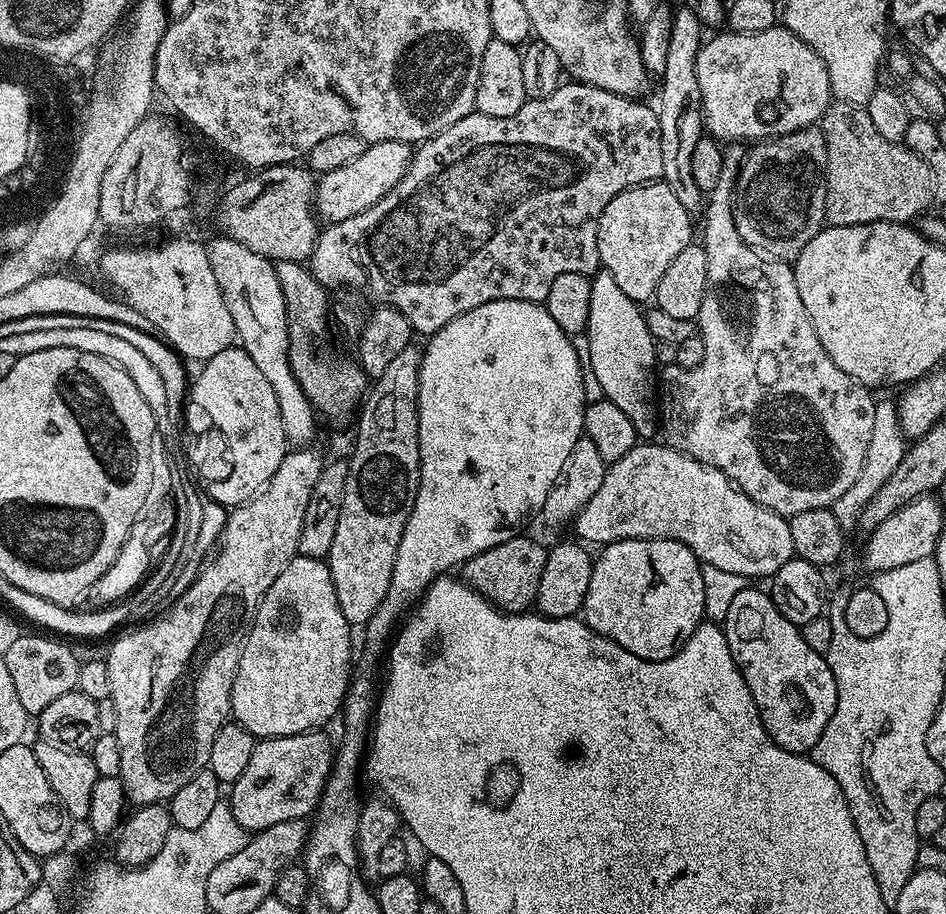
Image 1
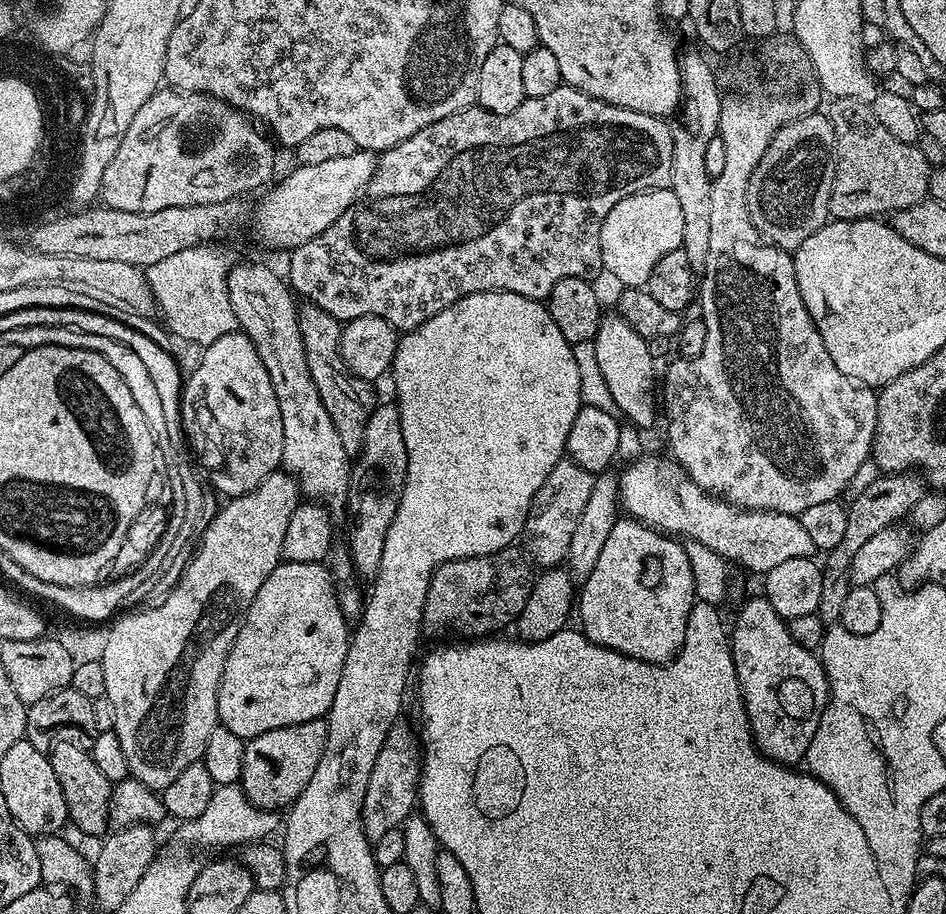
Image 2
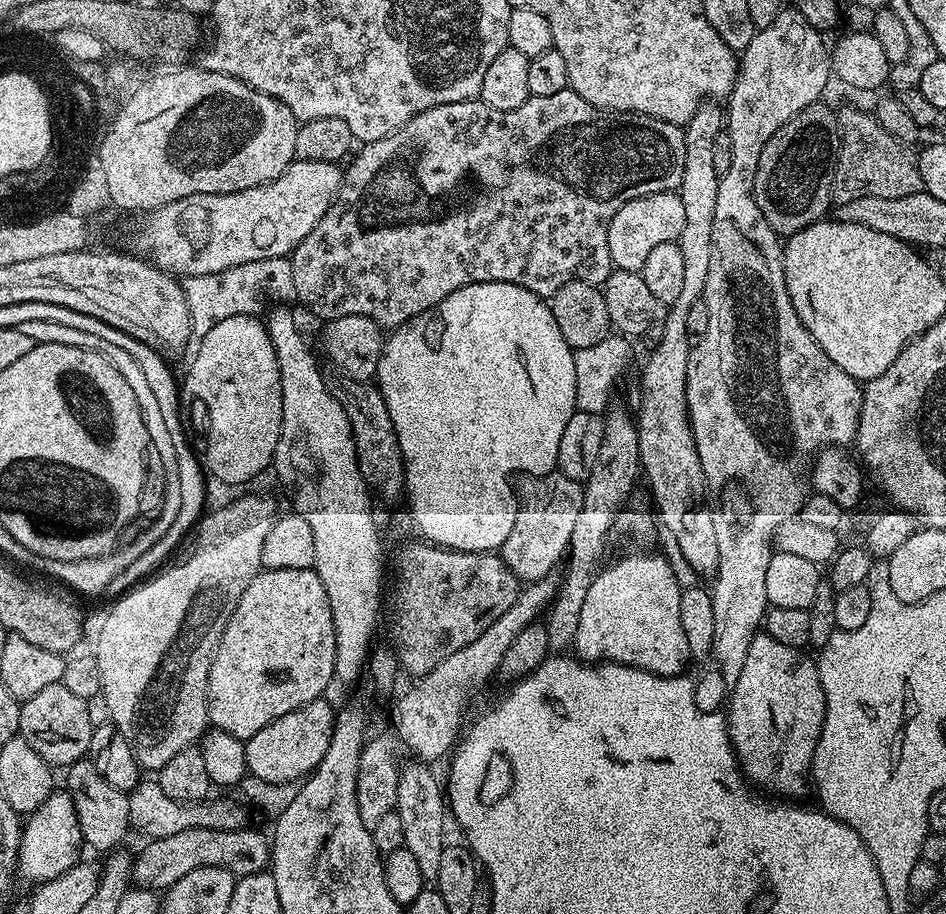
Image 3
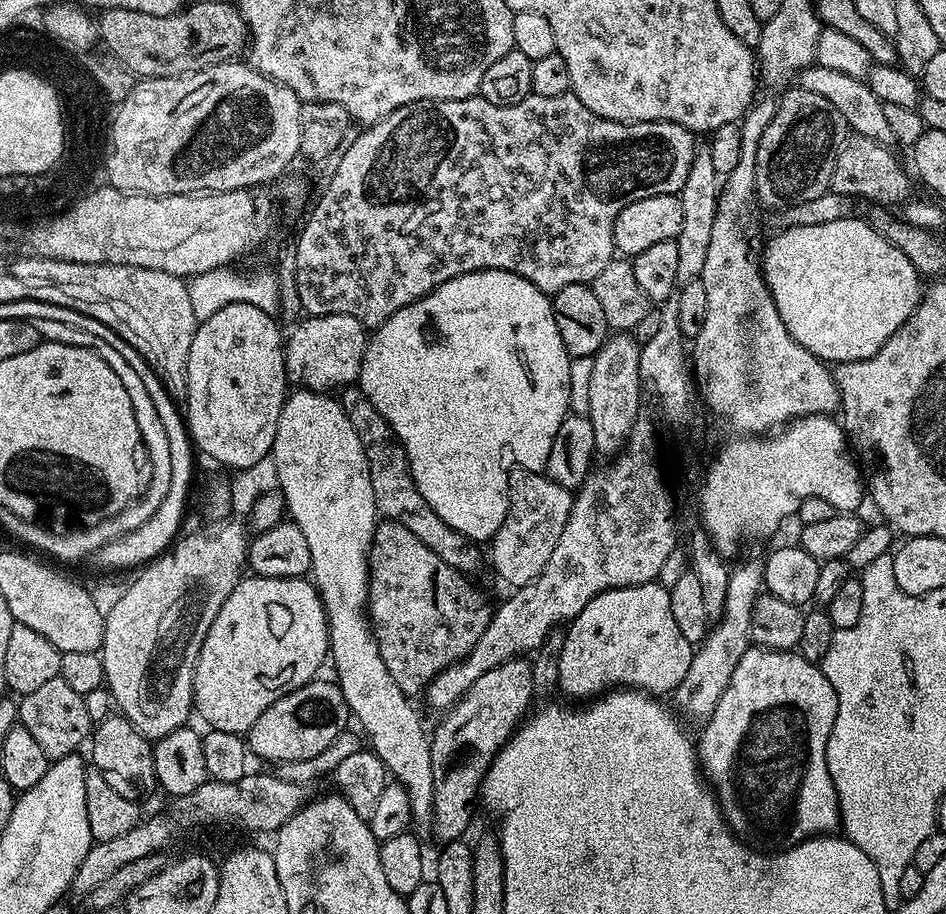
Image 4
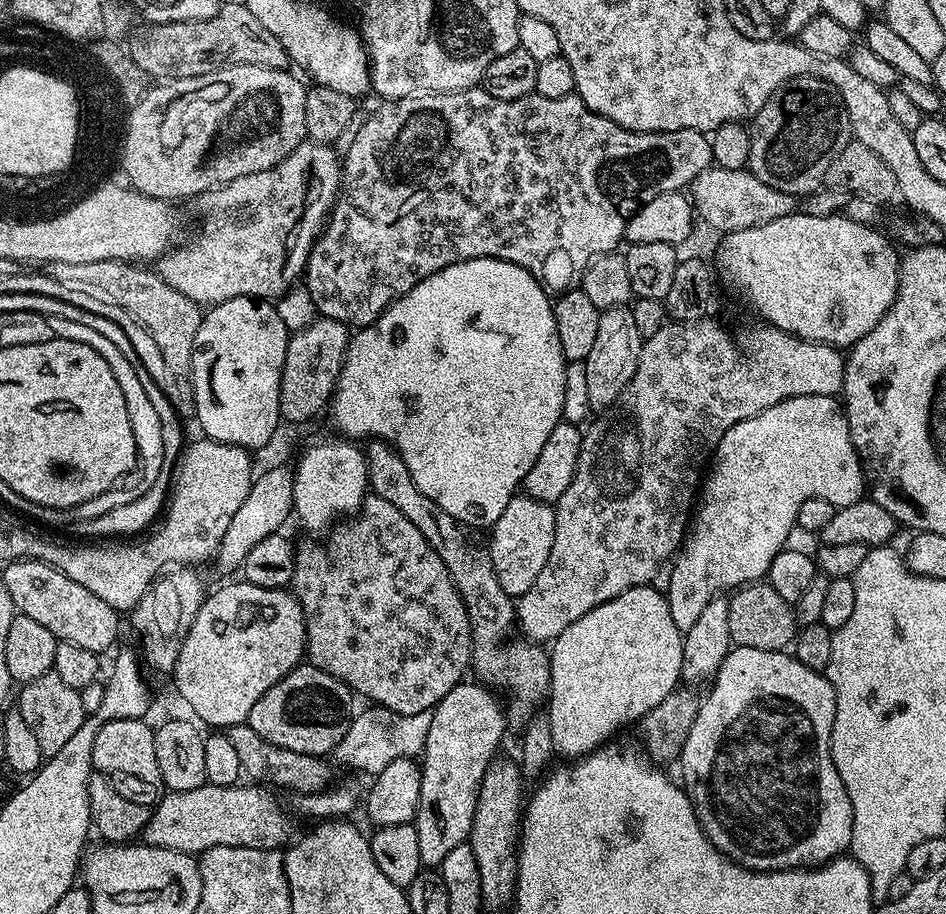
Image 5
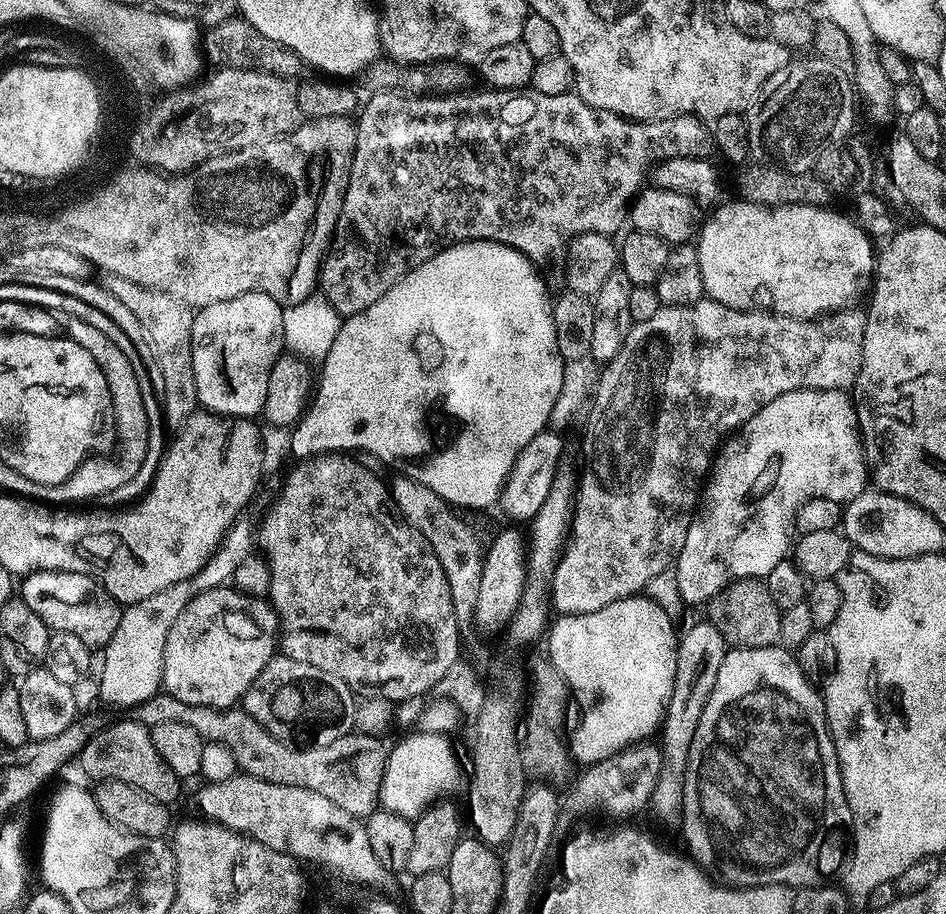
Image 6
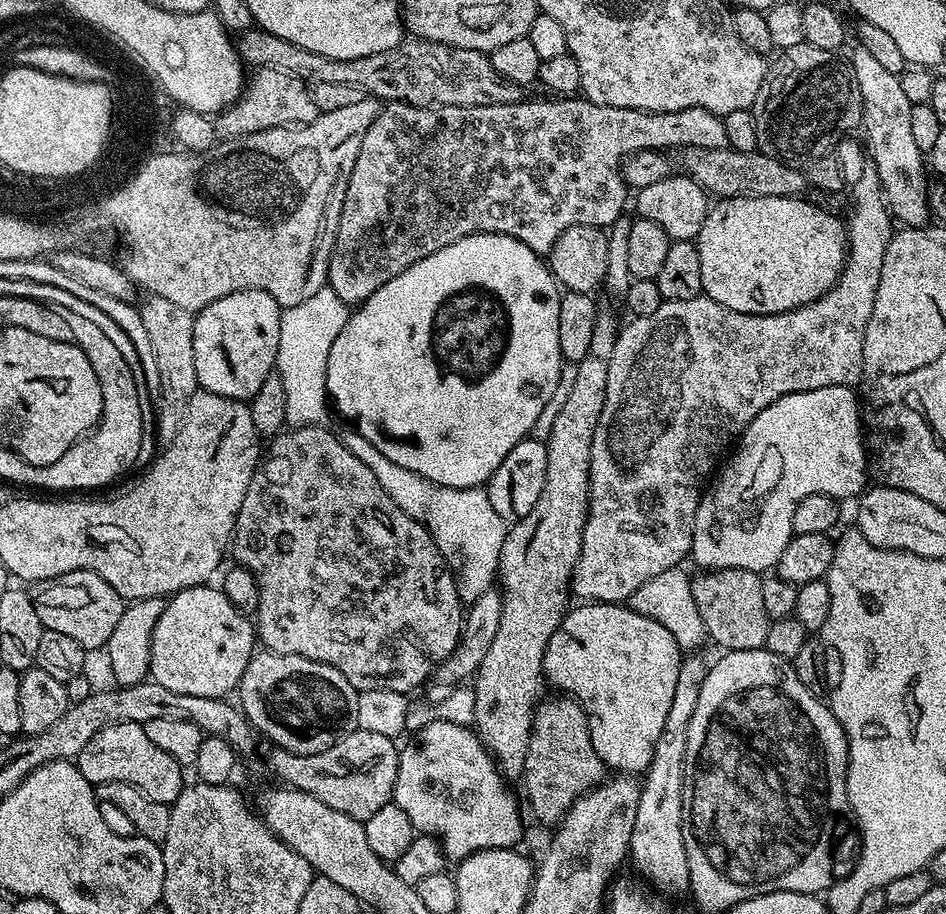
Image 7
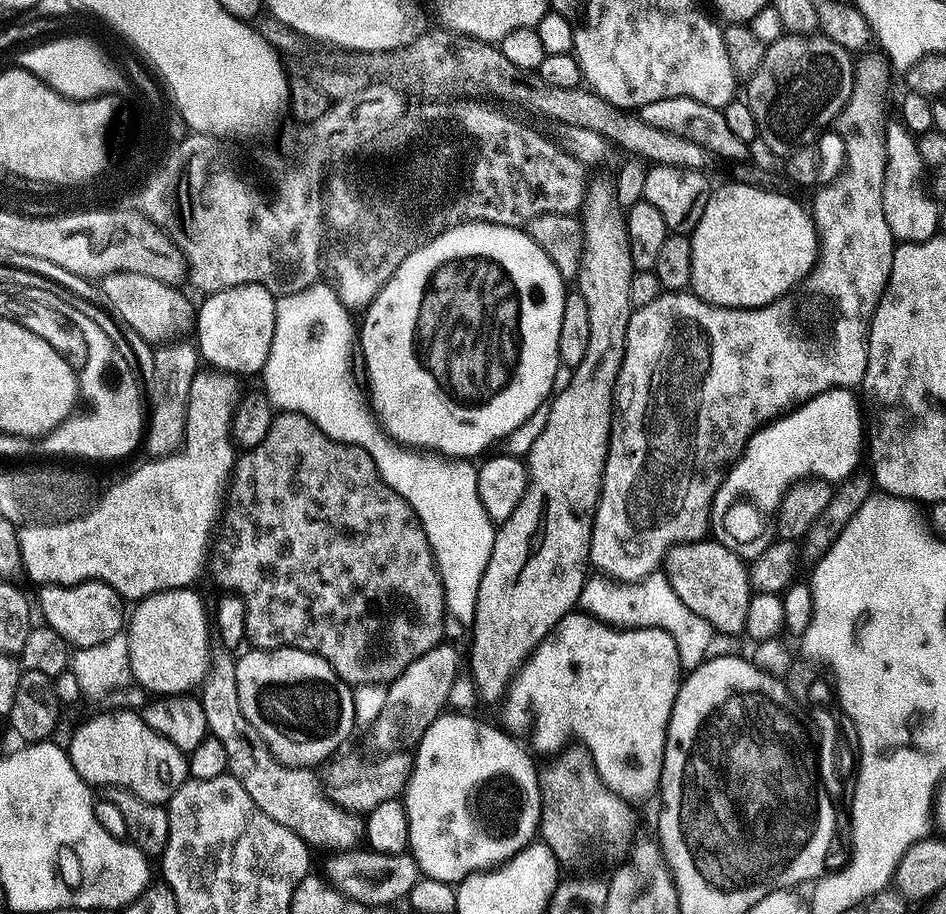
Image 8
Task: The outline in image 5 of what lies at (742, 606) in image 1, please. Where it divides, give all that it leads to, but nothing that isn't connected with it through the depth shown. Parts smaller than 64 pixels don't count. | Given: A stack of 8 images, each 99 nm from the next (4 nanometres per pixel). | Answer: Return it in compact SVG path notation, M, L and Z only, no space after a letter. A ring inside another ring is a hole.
M733 647L722 666L711 681L712 689L708 697L700 700L700 709L694 718L694 726L690 726L690 735L686 737L686 746L682 746L678 757L682 787L688 793L690 802L696 811L700 828L708 841L723 856L729 856L735 864L744 868L752 868L756 872L785 872L791 868L819 868L837 856L845 855L852 846L852 807L846 786L838 774L832 761L832 727L836 713L836 695L832 684L824 672L810 670L810 666L802 666L795 655L781 650L754 650L753 648Z

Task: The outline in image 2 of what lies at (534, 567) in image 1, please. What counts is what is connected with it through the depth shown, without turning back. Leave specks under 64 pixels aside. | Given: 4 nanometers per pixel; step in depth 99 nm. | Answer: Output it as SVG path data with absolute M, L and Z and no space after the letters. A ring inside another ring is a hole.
M509 546L498 550L492 556L475 556L474 558L458 558L438 566L432 572L430 586L426 594L424 607L425 629L433 628L440 632L443 628L457 628L464 638L488 638L499 628L515 625L522 614L522 606L526 606L526 598L530 598L530 590L534 579L534 568L527 555L519 547Z

